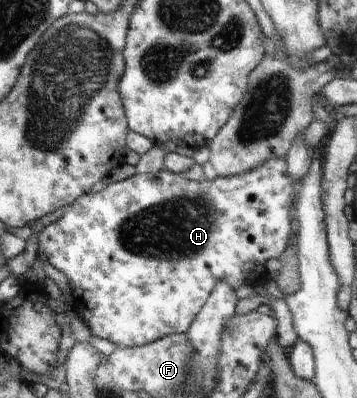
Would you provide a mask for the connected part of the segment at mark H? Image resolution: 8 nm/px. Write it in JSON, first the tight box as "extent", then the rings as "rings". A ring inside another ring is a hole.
{"extent":[38,157,297,347],"rings":[[[275,157],[267,163],[253,167],[239,175],[218,175],[213,181],[202,179],[201,181],[189,181],[179,174],[160,170],[157,173],[135,174],[125,181],[110,183],[97,187],[94,191],[79,197],[62,216],[45,228],[38,235],[39,252],[55,269],[63,273],[69,280],[70,306],[73,311],[81,317],[93,336],[113,342],[119,347],[138,347],[158,341],[172,334],[183,334],[189,330],[195,317],[201,312],[203,305],[207,302],[213,287],[219,281],[225,281],[231,289],[239,289],[243,285],[255,286],[269,282],[271,274],[267,271],[265,263],[269,259],[278,259],[279,255],[287,249],[293,240],[294,220],[293,203],[297,185],[295,179],[287,175],[285,158]]]}

